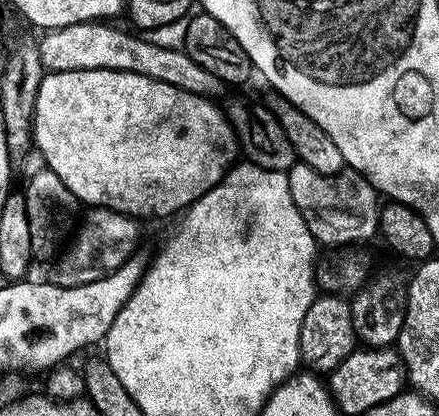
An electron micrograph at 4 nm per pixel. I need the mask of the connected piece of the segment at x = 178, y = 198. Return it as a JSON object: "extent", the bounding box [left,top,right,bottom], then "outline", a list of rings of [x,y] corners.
{"extent":[32,70,238,218],"outline":[[[70,70],[69,72],[49,72],[42,78],[42,86],[38,86],[38,102],[34,106],[34,122],[32,123],[32,139],[35,151],[40,151],[43,163],[66,186],[81,205],[94,208],[113,208],[116,212],[133,218],[140,216],[168,216],[171,212],[179,213],[187,209],[200,196],[207,192],[224,176],[226,169],[233,163],[232,155],[238,152],[236,132],[227,115],[215,108],[211,99],[195,96],[178,86],[170,86],[166,82],[158,82],[154,78],[146,78],[142,74],[130,74],[118,70]]]}

